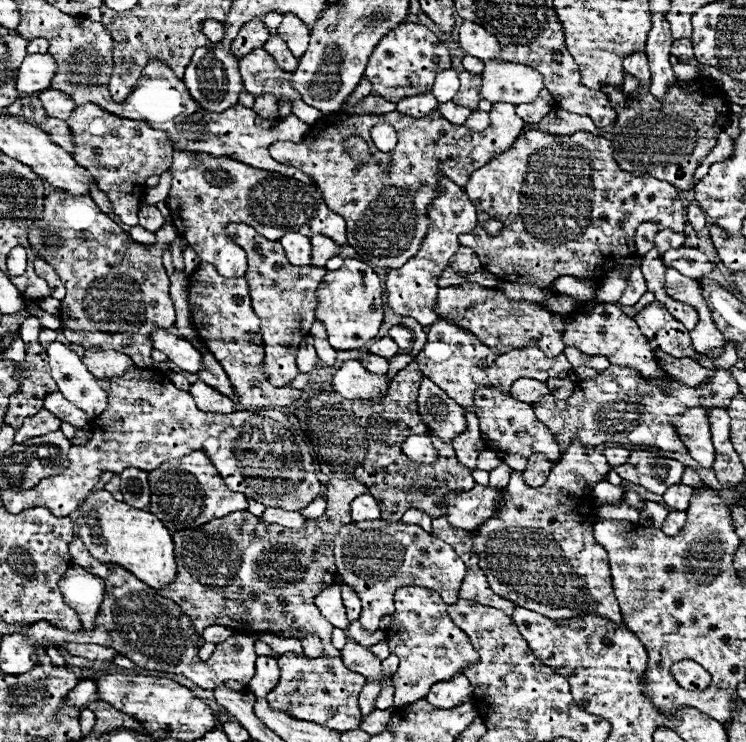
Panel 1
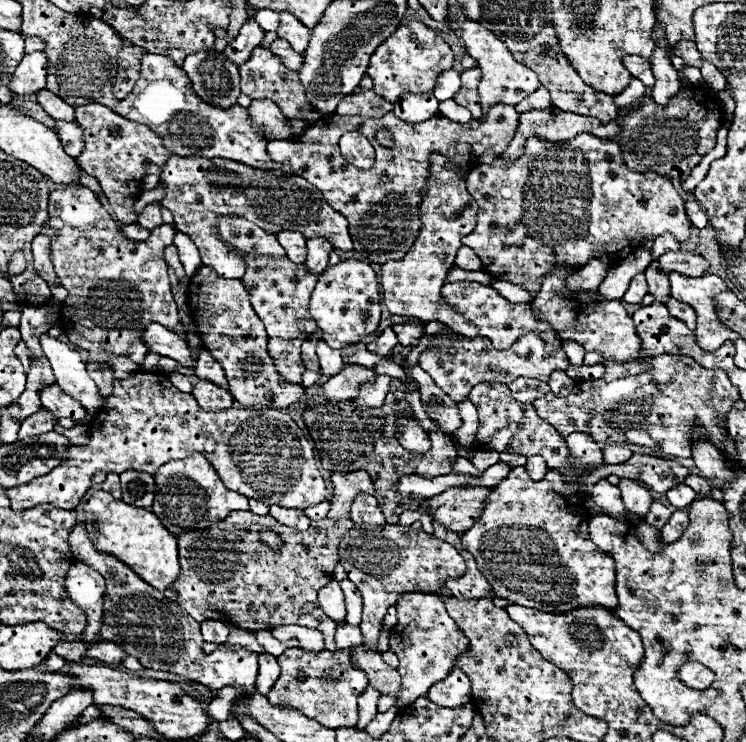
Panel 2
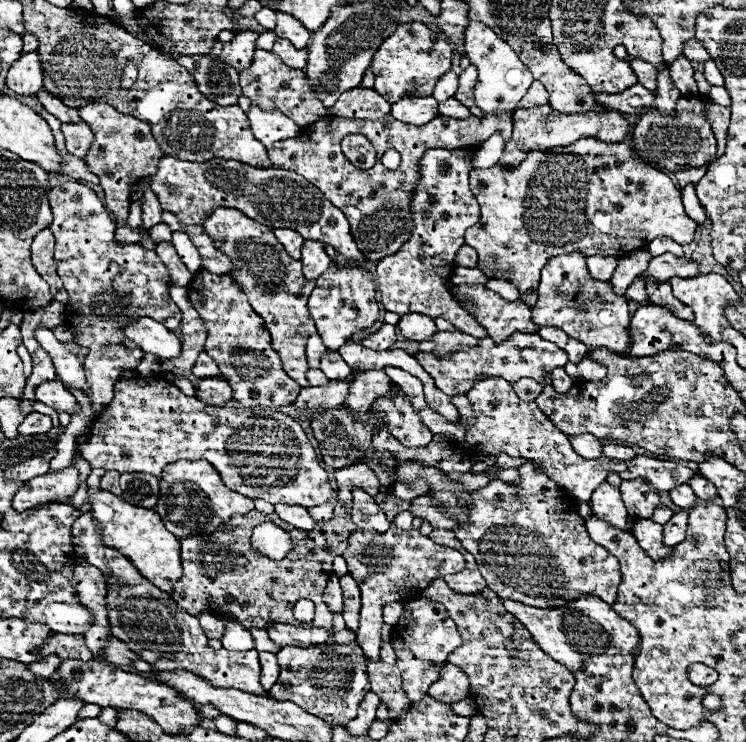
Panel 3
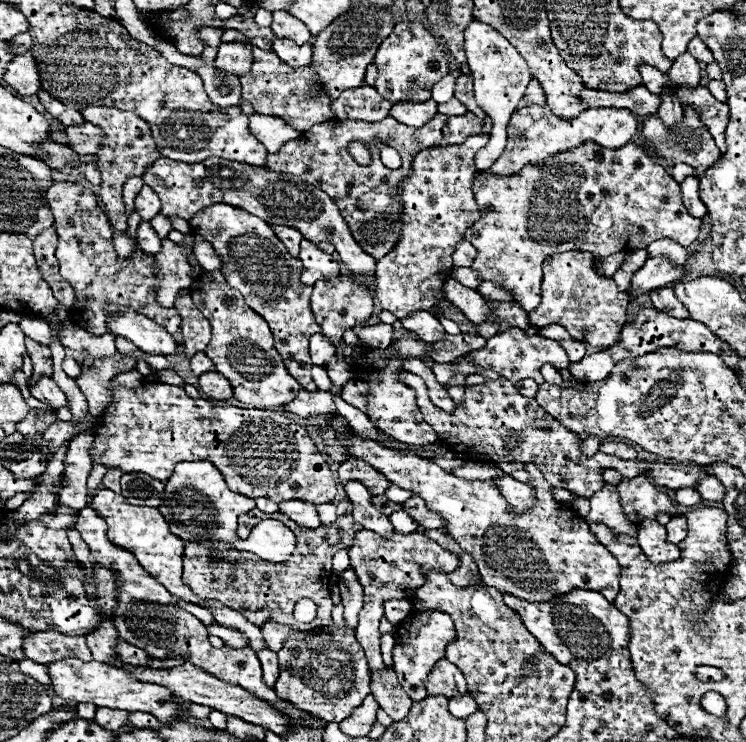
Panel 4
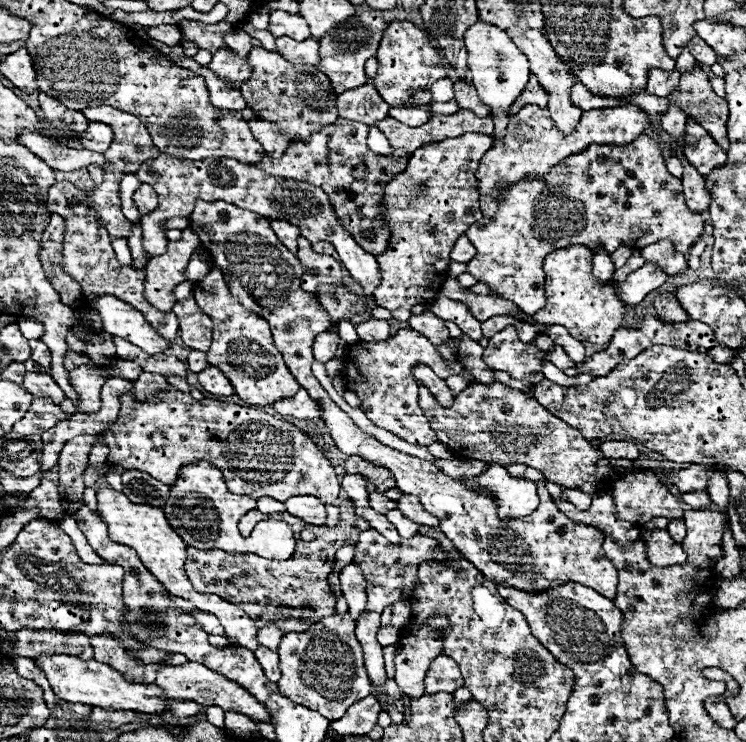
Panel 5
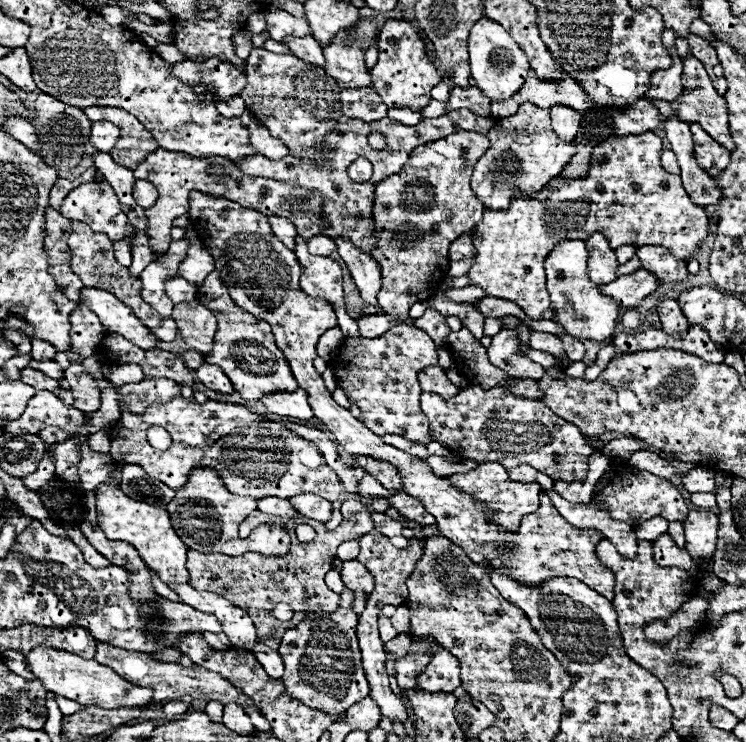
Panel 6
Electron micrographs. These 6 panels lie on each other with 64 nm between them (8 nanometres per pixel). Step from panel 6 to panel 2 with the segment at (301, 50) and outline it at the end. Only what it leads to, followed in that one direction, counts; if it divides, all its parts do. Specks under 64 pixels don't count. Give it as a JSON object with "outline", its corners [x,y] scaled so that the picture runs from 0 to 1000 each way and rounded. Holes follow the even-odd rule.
{"outline":[[[370,51],[370,54],[359,62],[359,67],[367,70],[367,73],[378,81],[378,86],[383,86],[383,92],[389,92],[389,94],[394,94],[394,97],[399,97],[399,94],[405,92],[405,73],[397,73],[397,70],[389,65],[389,59],[383,59],[383,54]]]}

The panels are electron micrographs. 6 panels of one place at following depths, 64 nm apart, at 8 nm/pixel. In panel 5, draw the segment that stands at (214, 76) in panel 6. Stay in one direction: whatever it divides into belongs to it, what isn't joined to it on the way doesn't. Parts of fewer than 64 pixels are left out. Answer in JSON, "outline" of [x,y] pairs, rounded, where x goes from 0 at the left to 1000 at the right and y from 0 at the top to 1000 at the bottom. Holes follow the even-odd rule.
{"outline":[[[295,65],[282,89],[279,89],[284,97],[295,100],[300,108],[311,111],[314,116],[322,116],[332,102],[335,102],[335,86],[332,86],[332,78],[322,78],[311,70],[311,65]]]}

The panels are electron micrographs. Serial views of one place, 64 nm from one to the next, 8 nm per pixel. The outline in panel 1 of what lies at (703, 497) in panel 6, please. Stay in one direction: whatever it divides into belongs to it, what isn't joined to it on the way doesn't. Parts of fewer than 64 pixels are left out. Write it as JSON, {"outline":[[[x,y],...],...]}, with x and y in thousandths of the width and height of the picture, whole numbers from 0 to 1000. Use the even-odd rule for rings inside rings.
{"outline":[[[906,652],[903,658],[895,658],[890,663],[890,677],[895,679],[895,685],[917,690],[922,685],[922,677],[925,677],[928,663],[930,663],[930,658],[917,655],[917,652]]]}

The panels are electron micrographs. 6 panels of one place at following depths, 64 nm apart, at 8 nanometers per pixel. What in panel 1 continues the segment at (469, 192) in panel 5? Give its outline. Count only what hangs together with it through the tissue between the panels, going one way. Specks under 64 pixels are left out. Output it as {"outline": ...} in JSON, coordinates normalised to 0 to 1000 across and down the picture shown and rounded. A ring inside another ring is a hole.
{"outline":[[[590,237],[590,248],[592,248],[592,264],[584,267],[574,280],[576,305],[574,305],[574,315],[566,326],[560,345],[550,348],[534,364],[520,364],[520,372],[517,372],[520,412],[536,426],[555,429],[563,439],[576,439],[584,431],[590,431],[590,426],[579,420],[579,412],[582,412],[584,399],[587,399],[584,377],[587,377],[590,367],[603,356],[603,348],[609,345],[609,340],[614,340],[614,332],[617,332],[614,318],[635,310],[641,302],[635,275],[627,270],[625,259],[619,253],[614,253],[598,237]]]}

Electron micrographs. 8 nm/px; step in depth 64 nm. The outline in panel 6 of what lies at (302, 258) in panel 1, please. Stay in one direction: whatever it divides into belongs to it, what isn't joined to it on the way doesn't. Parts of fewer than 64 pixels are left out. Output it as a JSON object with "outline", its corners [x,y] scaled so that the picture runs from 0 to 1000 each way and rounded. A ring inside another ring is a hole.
{"outline":[[[359,291],[359,299],[362,299],[367,315],[383,329],[383,334],[394,337],[394,329],[397,329],[394,326],[394,321],[397,321],[397,305],[389,296],[375,294],[375,291]]]}

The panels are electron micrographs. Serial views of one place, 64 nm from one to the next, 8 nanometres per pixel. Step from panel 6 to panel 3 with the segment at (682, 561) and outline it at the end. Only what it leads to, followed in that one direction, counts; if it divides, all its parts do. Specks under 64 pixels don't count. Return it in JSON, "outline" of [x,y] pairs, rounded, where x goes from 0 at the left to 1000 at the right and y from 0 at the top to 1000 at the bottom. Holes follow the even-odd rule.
{"outline":[[[855,701],[850,704],[850,717],[855,733],[866,741],[866,747],[877,755],[893,752],[901,747],[898,736],[890,736],[887,730],[887,709],[874,701]]]}

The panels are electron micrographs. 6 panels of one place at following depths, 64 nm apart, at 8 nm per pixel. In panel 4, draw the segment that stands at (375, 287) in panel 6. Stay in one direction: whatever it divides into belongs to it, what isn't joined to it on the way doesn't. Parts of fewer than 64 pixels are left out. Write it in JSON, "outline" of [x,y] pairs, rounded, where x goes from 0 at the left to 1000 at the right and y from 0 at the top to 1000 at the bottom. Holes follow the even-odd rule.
{"outline":[[[217,210],[198,226],[190,243],[214,264],[214,288],[236,288],[247,296],[257,296],[265,286],[271,286],[271,280],[279,280],[282,275],[308,275],[346,291],[349,296],[357,296],[362,305],[394,305],[410,323],[421,329],[442,326],[450,332],[450,340],[456,342],[458,353],[466,356],[469,367],[488,372],[491,380],[496,380],[501,372],[504,350],[491,342],[472,321],[453,278],[429,253],[410,248],[410,243],[399,237],[362,232],[359,226],[335,226],[335,221],[319,221],[298,213],[249,221]],[[190,299],[185,305],[185,332],[188,332],[188,337],[208,344],[214,338],[216,327],[217,322],[209,318],[209,313],[204,310],[201,302]]]}

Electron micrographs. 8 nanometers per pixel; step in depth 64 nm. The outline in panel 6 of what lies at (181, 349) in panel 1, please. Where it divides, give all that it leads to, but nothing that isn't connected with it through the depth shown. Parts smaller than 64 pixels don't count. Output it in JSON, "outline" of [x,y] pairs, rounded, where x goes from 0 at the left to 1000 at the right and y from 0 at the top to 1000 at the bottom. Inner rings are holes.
{"outline":[[[110,388],[110,410],[131,423],[142,447],[158,447],[177,464],[185,464],[196,472],[212,469],[214,458],[190,437],[190,431],[185,431],[177,415],[164,410],[153,396],[129,388]]]}

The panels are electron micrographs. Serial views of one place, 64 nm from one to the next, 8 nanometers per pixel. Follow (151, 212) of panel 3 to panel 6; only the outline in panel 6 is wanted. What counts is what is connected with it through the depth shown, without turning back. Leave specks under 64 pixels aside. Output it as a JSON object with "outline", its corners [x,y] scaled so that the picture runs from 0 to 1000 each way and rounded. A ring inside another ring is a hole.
{"outline":[[[182,243],[180,270],[182,270],[182,275],[190,278],[190,280],[206,278],[206,272],[212,270],[212,259],[209,259],[206,248],[201,248],[201,245],[196,245],[196,243]]]}

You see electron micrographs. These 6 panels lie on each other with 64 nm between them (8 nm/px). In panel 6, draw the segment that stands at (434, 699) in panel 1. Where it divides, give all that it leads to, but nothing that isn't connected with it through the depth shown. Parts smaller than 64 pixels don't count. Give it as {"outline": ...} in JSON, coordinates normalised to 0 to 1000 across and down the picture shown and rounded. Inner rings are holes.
{"outline":[[[590,871],[560,919],[571,933],[606,933],[619,922],[614,887]]]}

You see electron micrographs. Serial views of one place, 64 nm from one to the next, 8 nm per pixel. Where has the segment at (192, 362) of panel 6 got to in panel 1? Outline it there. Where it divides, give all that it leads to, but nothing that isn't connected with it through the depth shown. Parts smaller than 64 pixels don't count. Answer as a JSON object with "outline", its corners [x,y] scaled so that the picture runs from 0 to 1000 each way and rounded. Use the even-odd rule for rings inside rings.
{"outline":[[[282,474],[273,477],[273,499],[265,501],[265,509],[271,509],[276,518],[282,518],[287,526],[298,528],[300,534],[308,534],[308,539],[316,539],[319,544],[319,534],[314,534],[314,523],[300,501],[300,496],[292,491],[292,485],[287,485],[287,480]]]}

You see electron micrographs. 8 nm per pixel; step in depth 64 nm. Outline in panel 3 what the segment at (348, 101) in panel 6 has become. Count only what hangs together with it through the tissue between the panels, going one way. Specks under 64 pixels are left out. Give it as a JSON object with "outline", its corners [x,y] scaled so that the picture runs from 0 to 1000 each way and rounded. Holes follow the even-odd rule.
{"outline":[[[475,119],[461,124],[442,148],[448,156],[458,159],[483,159],[483,162],[509,162],[523,151],[523,137],[507,129],[499,119]]]}

